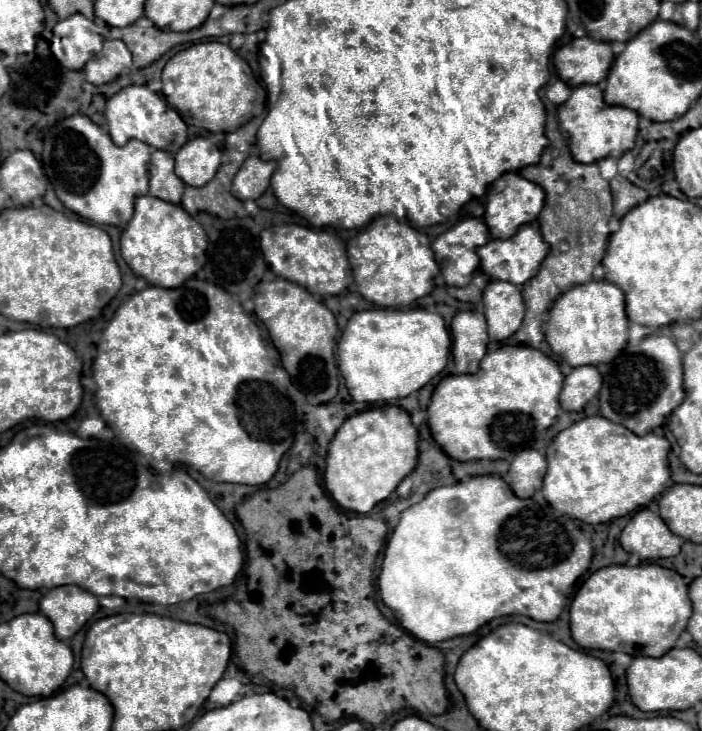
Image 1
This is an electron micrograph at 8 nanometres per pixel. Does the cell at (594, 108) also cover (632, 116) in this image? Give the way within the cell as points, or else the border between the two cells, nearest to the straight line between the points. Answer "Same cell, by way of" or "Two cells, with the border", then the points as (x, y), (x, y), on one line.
Same cell, by way of (590, 116), (601, 116)

